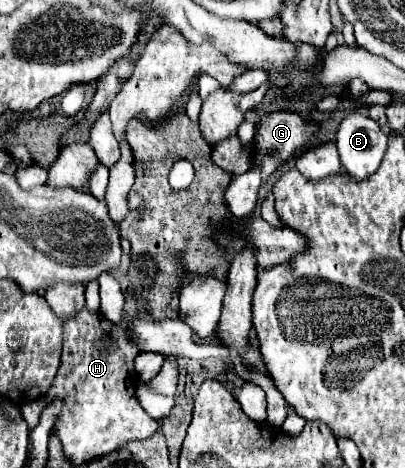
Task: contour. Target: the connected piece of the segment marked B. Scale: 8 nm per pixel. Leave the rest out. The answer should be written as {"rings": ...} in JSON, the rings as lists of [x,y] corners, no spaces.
{"rings":[[[352,113],[340,123],[336,145],[344,171],[356,181],[362,181],[380,167],[388,147],[388,135],[374,119]]]}

